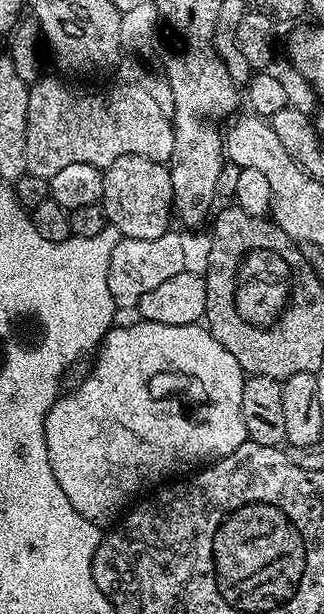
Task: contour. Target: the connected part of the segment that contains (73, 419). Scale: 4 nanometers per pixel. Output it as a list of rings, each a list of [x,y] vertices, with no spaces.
[[[142,319],[136,322],[136,325],[116,324],[108,329],[94,354],[95,366],[92,367],[91,374],[72,393],[64,392],[56,399],[47,410],[45,419],[45,443],[53,475],[57,475],[57,484],[61,487],[61,491],[65,491],[65,496],[69,499],[69,503],[73,503],[75,510],[100,527],[110,526],[140,496],[138,493],[142,491],[143,485],[155,487],[166,482],[172,475],[190,474],[200,467],[221,460],[225,455],[233,455],[233,451],[237,451],[241,443],[249,440],[245,419],[241,415],[241,393],[244,390],[246,376],[237,359],[233,359],[233,355],[229,355],[229,351],[225,351],[225,347],[221,347],[221,343],[217,343],[217,339],[213,339],[213,335],[202,324],[169,327],[165,323],[153,323]]]

